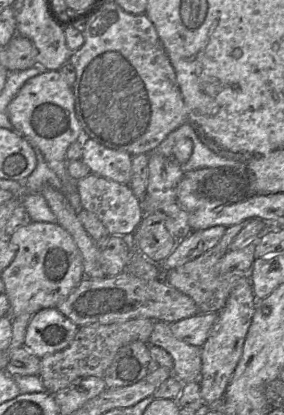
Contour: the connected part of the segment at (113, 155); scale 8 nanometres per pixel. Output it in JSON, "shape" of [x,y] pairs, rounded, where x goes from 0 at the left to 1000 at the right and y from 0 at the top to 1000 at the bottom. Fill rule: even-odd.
{"shape":[[[299,328],[285,386],[331,419],[454,443],[465,405],[465,373],[447,366],[377,357],[342,340]]]}

